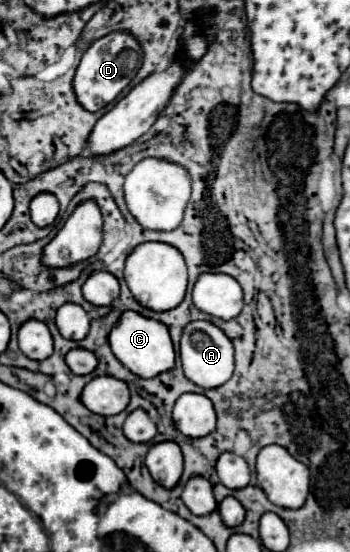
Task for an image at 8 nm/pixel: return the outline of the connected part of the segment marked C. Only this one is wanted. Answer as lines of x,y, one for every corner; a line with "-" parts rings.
131,309
121,313
119,321
115,323
115,327
109,333
109,343
111,343
115,357
139,377
155,377
155,375
171,369
171,365
175,363
175,351
173,351
173,343
171,343
167,325
161,321
155,321
151,317
143,317
141,313
131,311

